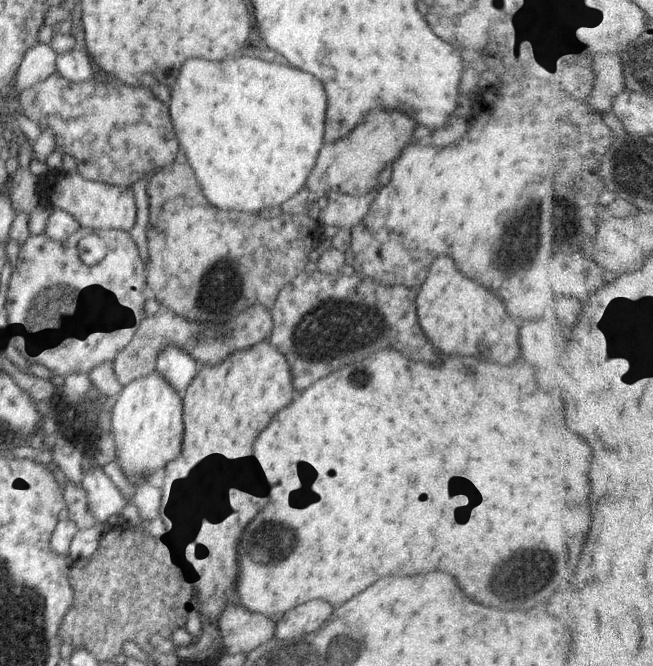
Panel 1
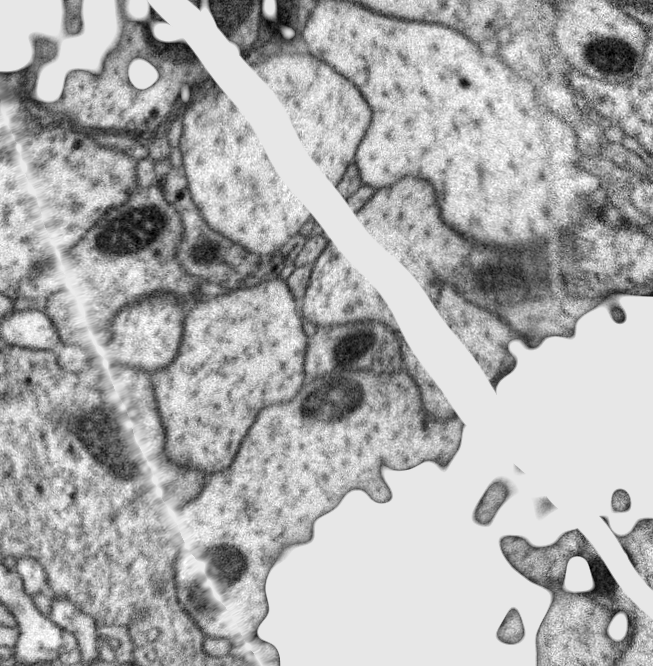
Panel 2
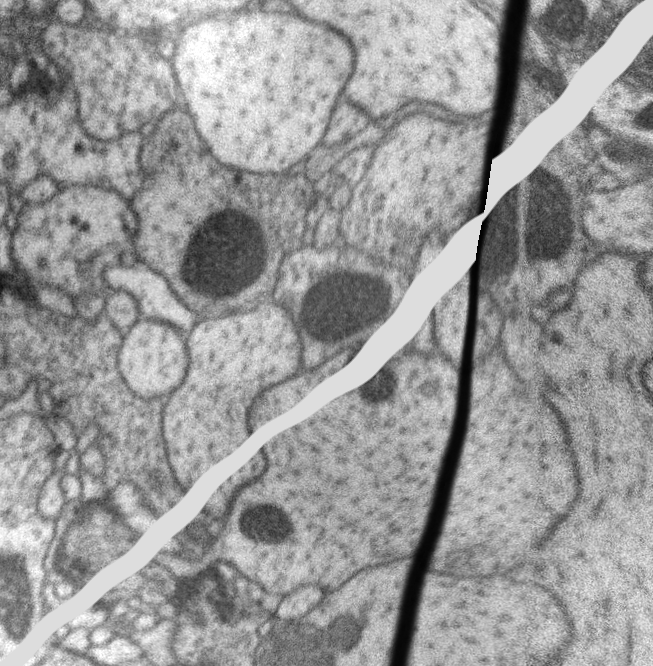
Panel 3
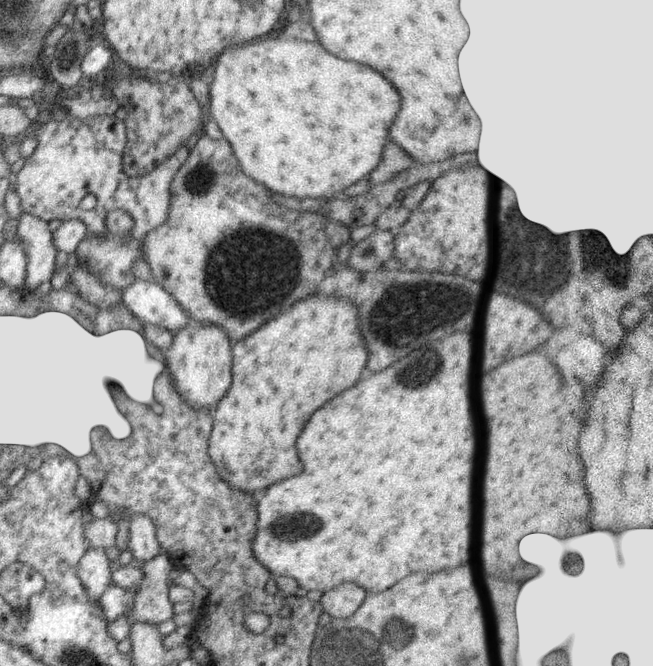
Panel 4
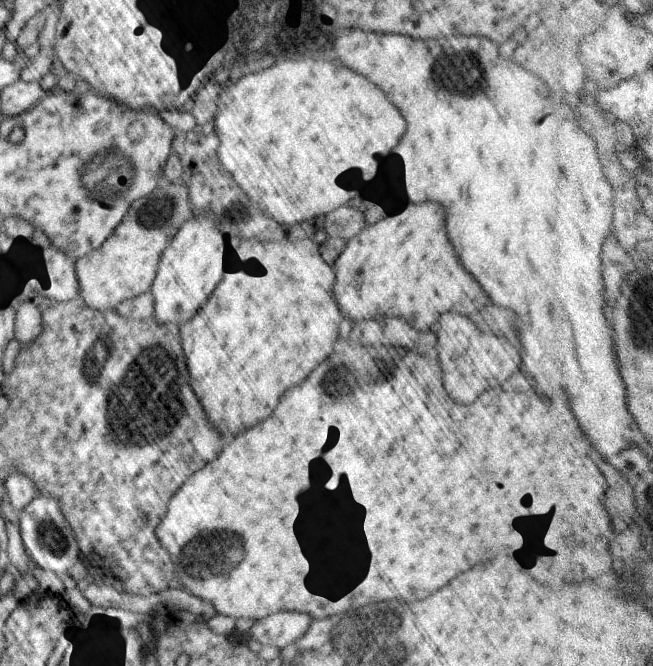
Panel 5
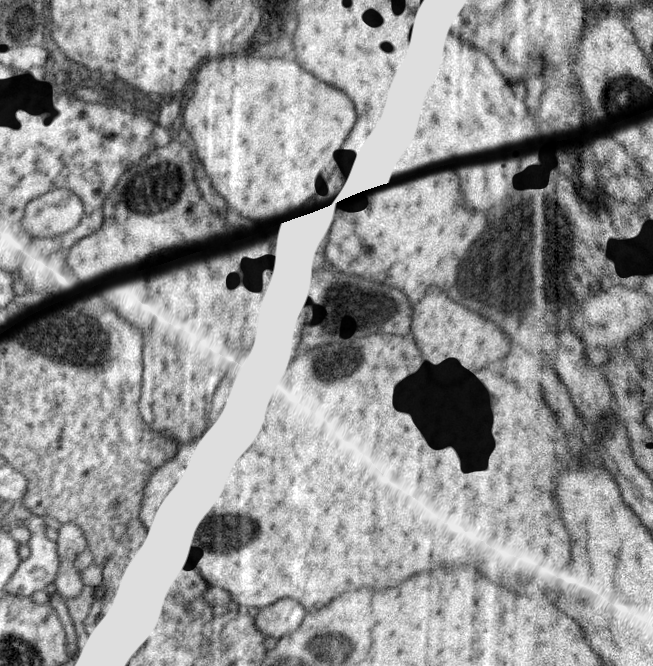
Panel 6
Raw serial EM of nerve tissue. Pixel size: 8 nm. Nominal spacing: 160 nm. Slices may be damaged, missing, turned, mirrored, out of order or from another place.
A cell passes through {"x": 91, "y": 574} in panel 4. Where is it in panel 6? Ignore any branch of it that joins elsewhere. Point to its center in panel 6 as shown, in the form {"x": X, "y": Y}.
{"x": 1, "y": 561}

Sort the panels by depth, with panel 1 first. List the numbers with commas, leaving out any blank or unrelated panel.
1, 3, 4, 6, 2, 5

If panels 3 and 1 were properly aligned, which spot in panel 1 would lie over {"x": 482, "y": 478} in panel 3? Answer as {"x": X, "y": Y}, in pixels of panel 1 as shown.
{"x": 514, "y": 495}

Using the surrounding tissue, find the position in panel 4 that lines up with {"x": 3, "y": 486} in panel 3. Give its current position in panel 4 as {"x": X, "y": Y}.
{"x": 46, "y": 541}

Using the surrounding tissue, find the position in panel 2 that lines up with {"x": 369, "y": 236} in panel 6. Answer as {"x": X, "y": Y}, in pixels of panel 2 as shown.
{"x": 343, "y": 267}

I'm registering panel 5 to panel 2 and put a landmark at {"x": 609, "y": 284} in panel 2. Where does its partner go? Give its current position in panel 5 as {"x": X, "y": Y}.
{"x": 607, "y": 292}

